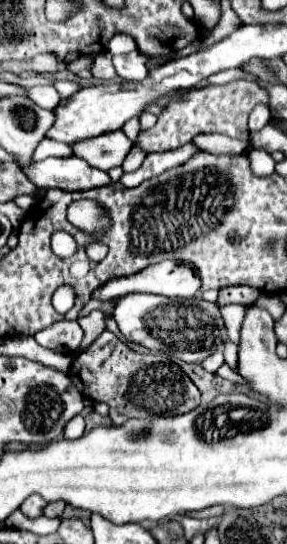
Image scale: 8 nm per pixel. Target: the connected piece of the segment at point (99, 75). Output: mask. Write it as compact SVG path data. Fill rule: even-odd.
M103 52L95 58L95 64L89 68L93 78L97 80L113 80L117 76L115 68L113 68L113 62L111 62L111 54L109 52Z

